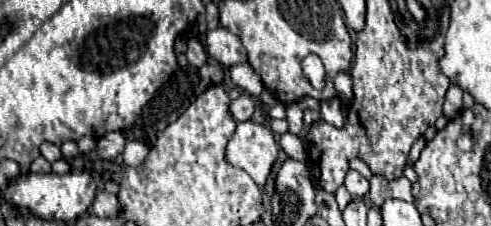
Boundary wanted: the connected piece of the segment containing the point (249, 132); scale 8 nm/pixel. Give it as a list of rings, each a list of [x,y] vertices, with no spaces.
[[[253,121],[239,123],[225,147],[225,159],[233,167],[249,173],[253,181],[263,187],[277,159],[277,143],[271,129]]]

